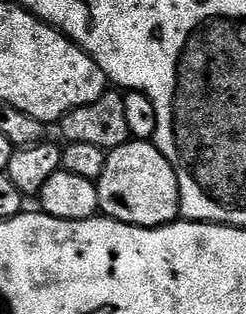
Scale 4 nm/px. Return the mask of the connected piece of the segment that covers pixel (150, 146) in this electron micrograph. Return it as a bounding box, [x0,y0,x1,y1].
[97,140,180,230]

